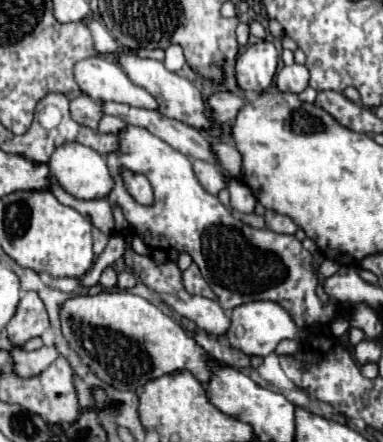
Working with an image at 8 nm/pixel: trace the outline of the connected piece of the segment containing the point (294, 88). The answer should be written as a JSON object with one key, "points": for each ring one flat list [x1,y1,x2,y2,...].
{"points":[[292,64,292,66,284,66,278,76,276,76,276,86,282,92,294,92,300,94,306,86,308,86,308,70,300,64]]}

